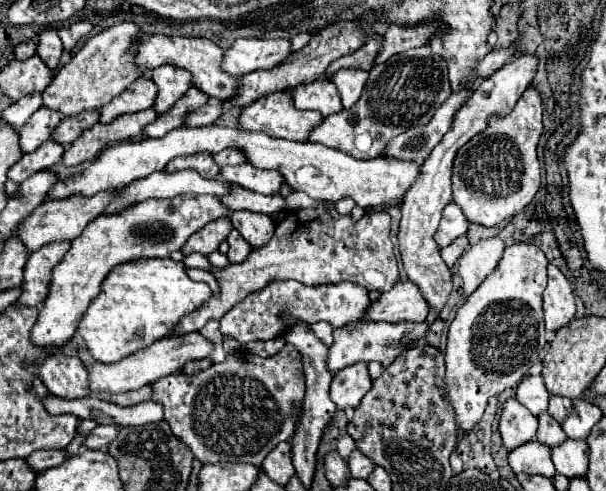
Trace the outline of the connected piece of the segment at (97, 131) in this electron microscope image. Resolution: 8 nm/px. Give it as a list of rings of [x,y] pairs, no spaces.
[[[150,108],[138,114],[122,114],[110,124],[94,124],[90,130],[84,130],[84,134],[80,134],[80,138],[76,138],[70,146],[66,146],[66,154],[62,156],[64,166],[90,162],[106,148],[106,144],[110,146],[140,136],[144,132],[144,126],[154,122],[154,118],[156,112]]]

